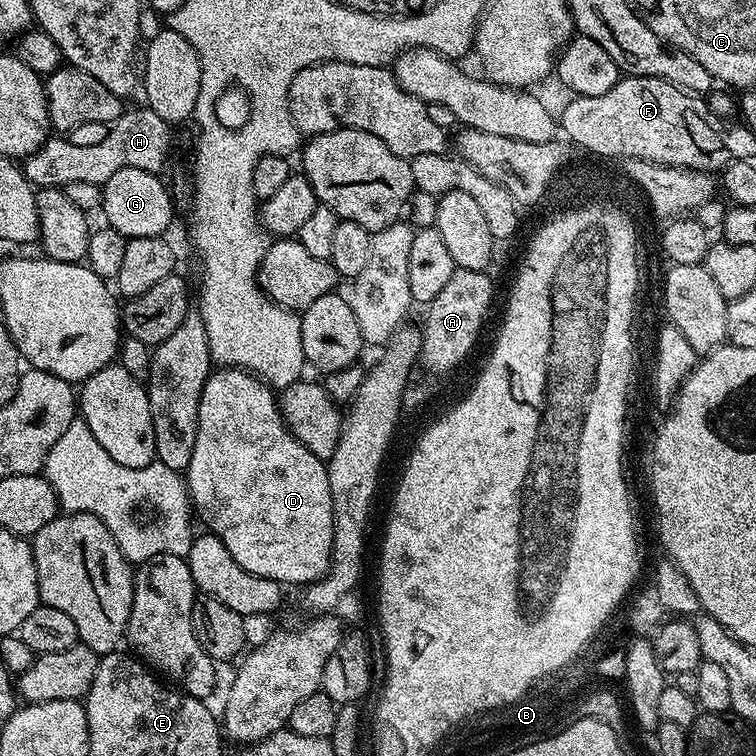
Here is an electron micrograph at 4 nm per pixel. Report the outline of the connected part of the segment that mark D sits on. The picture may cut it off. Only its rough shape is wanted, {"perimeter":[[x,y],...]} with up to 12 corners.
{"perimeter":[[243,368],[198,406],[188,497],[250,574],[332,567],[328,466]]}

